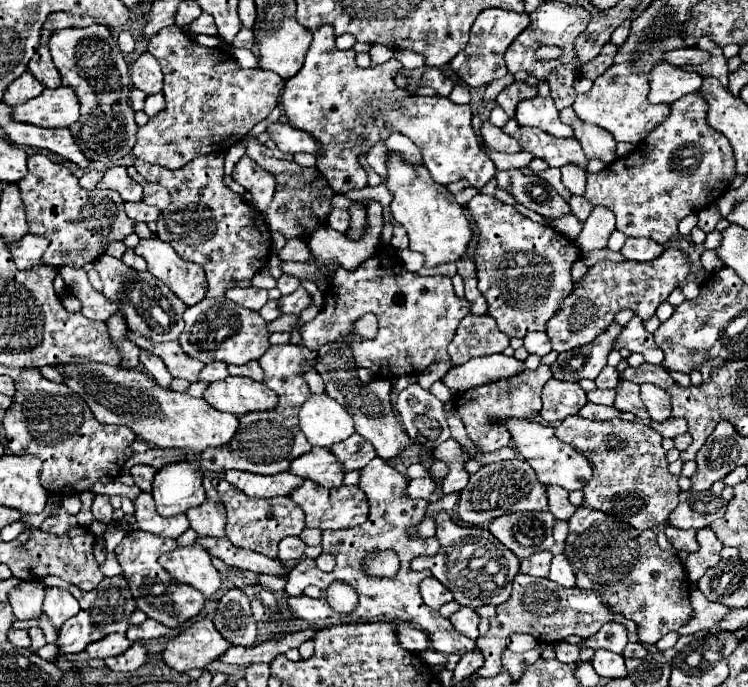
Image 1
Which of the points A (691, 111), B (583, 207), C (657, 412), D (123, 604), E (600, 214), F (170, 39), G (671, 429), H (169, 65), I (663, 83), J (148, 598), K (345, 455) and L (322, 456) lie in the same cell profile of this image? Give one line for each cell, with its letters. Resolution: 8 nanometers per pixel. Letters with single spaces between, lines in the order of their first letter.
A
B
C
D
E
F H
G
I
J
K
L

